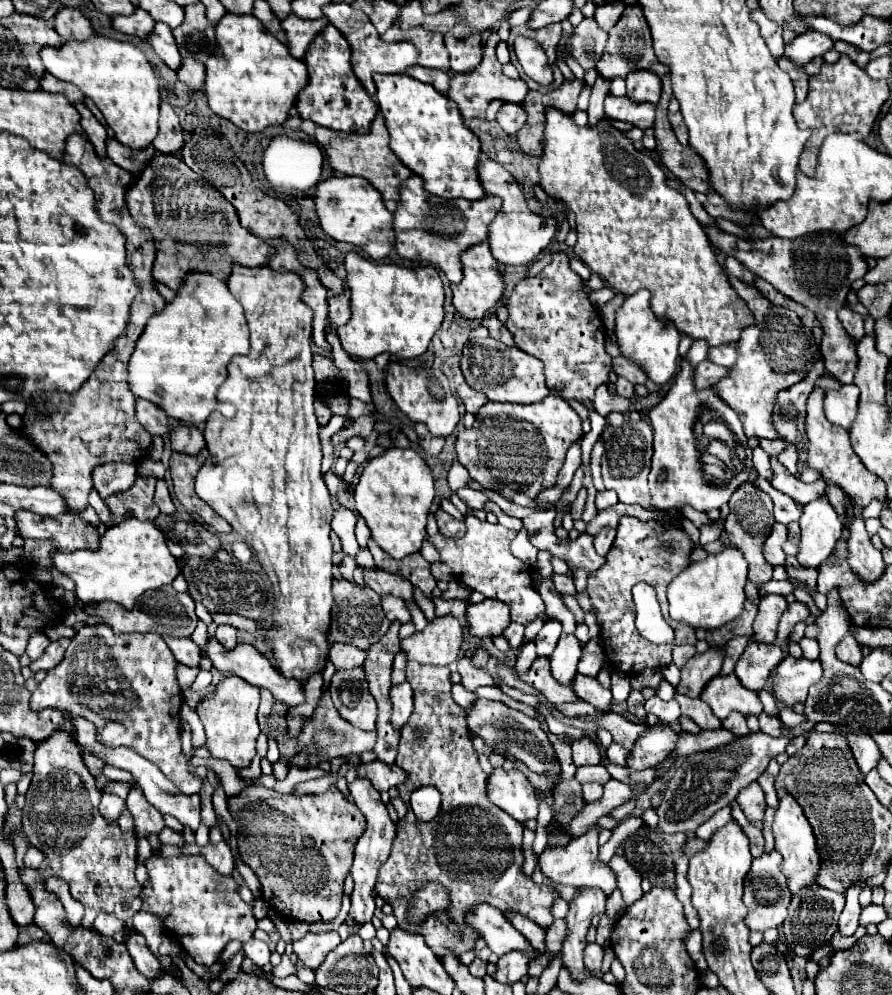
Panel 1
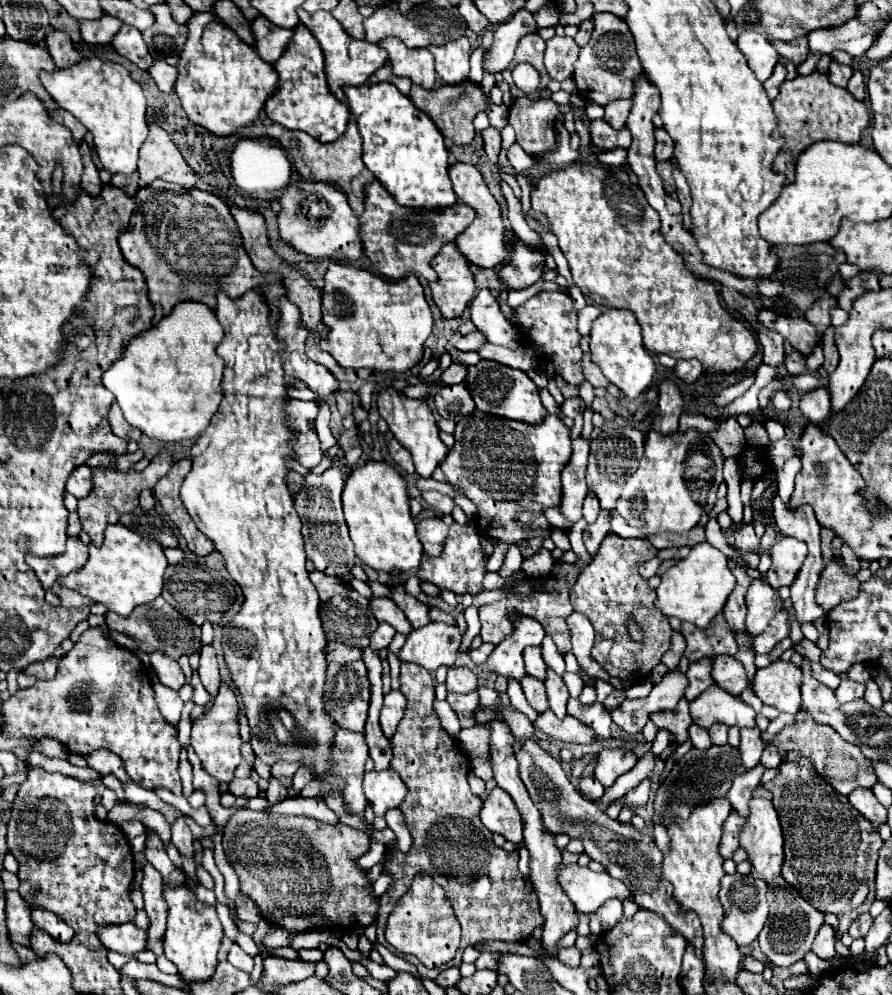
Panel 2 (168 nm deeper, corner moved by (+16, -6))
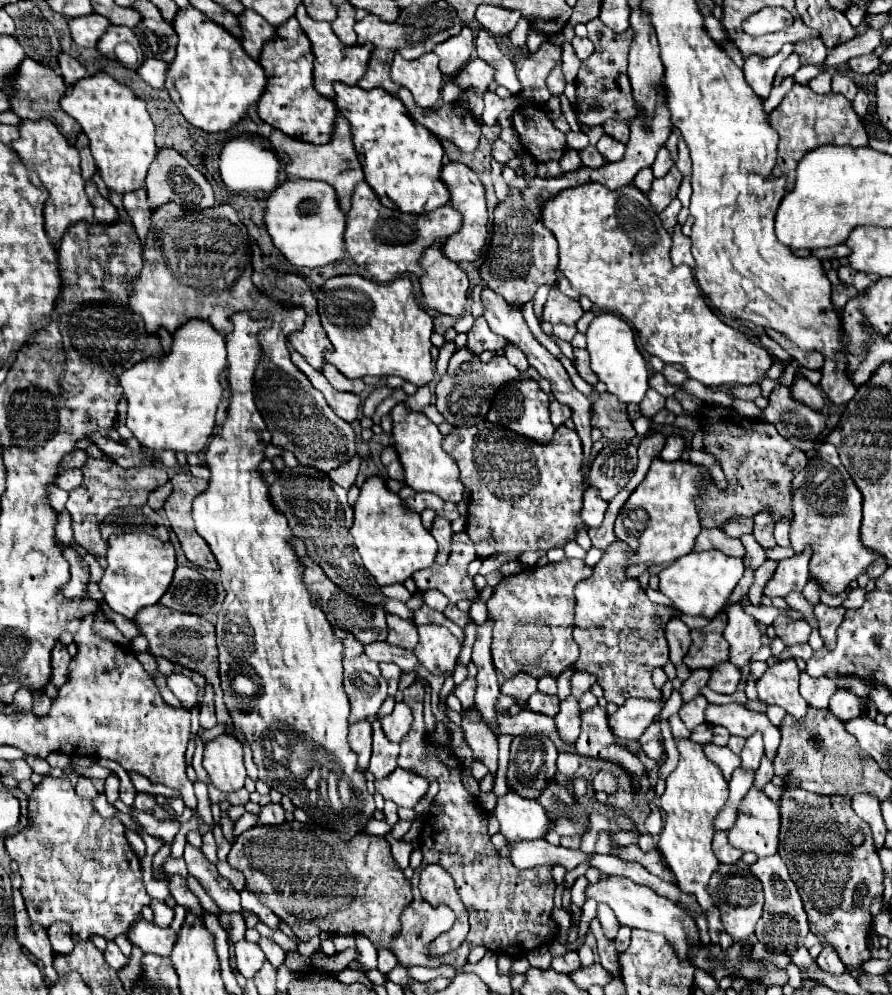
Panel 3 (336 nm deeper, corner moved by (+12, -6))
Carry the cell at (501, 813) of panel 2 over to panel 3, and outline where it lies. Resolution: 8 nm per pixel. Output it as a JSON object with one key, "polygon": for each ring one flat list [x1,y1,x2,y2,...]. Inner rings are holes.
{"polygon":[[506,792,498,798,494,816,500,822,500,832,510,842,544,838,548,830,548,816,538,802,526,800,516,792]]}

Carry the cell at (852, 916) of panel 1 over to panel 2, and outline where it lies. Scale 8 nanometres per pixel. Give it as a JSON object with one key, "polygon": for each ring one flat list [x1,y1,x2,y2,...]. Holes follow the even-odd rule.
{"polygon":[[822,926,820,928,820,932,816,934,816,940,812,942,812,952,822,960,832,960,836,956,834,928,832,926]]}

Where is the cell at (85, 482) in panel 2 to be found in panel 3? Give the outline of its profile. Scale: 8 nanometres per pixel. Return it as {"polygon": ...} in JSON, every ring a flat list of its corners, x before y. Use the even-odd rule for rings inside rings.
{"polygon":[[74,468,74,470,64,470,64,476,60,476,60,480,56,480,56,486,66,490,66,492,72,492,76,490,84,480,84,474,80,468]]}

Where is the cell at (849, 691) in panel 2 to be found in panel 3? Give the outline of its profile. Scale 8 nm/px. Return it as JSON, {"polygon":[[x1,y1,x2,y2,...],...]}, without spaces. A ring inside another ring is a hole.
{"polygon":[[838,690,832,698,830,698,830,710,834,716,838,716,840,720,850,720,860,716,862,712,862,698,858,694,854,694,852,690]]}

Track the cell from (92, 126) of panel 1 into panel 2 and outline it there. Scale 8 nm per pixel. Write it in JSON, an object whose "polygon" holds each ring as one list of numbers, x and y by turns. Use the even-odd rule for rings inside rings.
{"polygon":[[86,142,80,144,80,154,82,154,82,164,84,164,84,174,82,174,82,188,84,192,88,192,90,196,98,196,100,194,100,188,102,188,102,182,98,178,98,170,92,162,92,156,90,156,90,146]]}

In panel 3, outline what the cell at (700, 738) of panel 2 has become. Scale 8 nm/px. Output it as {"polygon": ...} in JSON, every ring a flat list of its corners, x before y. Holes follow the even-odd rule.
{"polygon":[[710,742,710,744,702,744,702,748,704,748,704,754,722,770,722,774,726,778,730,778,732,772,740,766,740,758,736,754,732,754,732,750,728,746,720,748]]}

